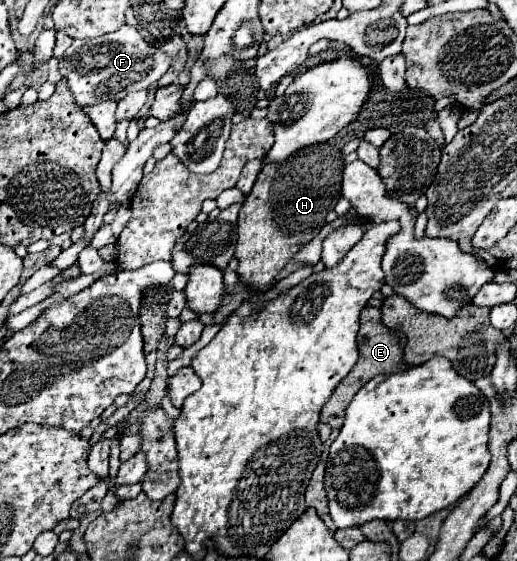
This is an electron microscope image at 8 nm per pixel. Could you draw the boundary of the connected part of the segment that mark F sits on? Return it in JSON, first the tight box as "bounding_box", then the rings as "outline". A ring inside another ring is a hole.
{"bounding_box":[60,26,170,106],"outline":[[[124,26],[114,34],[100,36],[98,40],[74,40],[60,60],[60,74],[68,80],[80,106],[98,104],[106,98],[118,102],[128,92],[150,88],[162,78],[162,74],[166,74],[166,70],[170,70],[170,56],[144,40],[134,26]]]}

